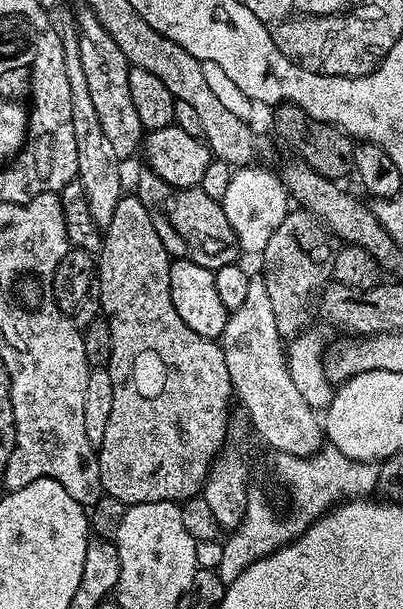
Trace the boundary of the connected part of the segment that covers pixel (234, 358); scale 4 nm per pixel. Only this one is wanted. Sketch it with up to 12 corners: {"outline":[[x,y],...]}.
{"outline":[[263,273],[218,339],[272,452],[313,457],[317,411],[290,376]]}

